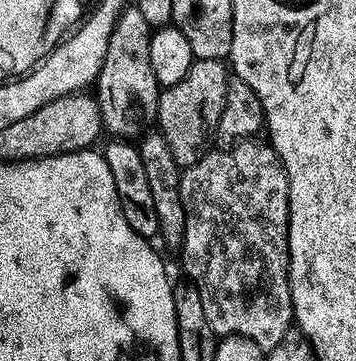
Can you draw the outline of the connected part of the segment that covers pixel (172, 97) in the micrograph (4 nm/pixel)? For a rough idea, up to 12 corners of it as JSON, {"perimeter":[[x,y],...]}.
{"perimeter":[[196,59],[154,117],[182,167],[209,152],[230,69]]}

